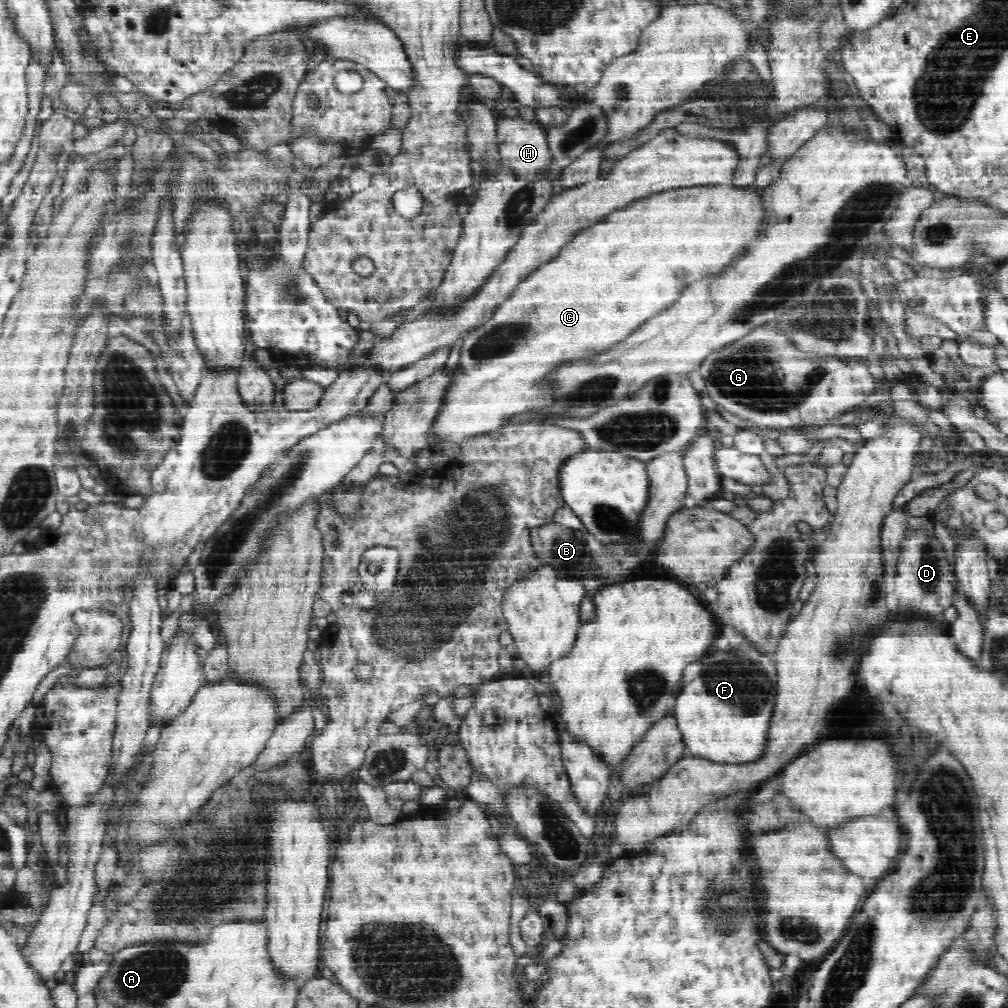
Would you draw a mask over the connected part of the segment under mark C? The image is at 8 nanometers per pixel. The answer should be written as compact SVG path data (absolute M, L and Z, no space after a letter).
M726 185L668 190L631 202L624 208L610 213L594 226L582 229L566 246L559 250L559 253L554 258L542 263L536 270L532 270L530 274L527 274L526 278L522 278L516 284L514 290L495 307L487 322L475 327L464 336L456 370L450 376L450 380L446 384L446 390L442 392L442 402L439 403L438 412L434 414L434 420L430 424L430 446L438 452L442 452L443 446L446 446L446 444L450 444L450 446L454 444L454 446L465 448L466 445L470 445L474 438L482 438L482 436L510 424L510 418L516 416L516 414L552 406L556 402L556 392L560 389L554 388L554 386L560 384L560 382L557 382L557 374L562 368L565 368L568 364L573 364L574 361L594 360L596 357L601 356L602 353L612 349L614 345L622 342L629 334L632 334L644 322L647 322L649 318L656 316L665 307L676 302L687 286L700 278L704 278L706 274L714 274L715 271L722 270L722 266L726 262L730 262L730 258L734 258L734 254L738 254L738 250L747 242L747 239L751 238L751 235L758 230L758 220L762 218L758 206L759 194L760 190L737 190Z

